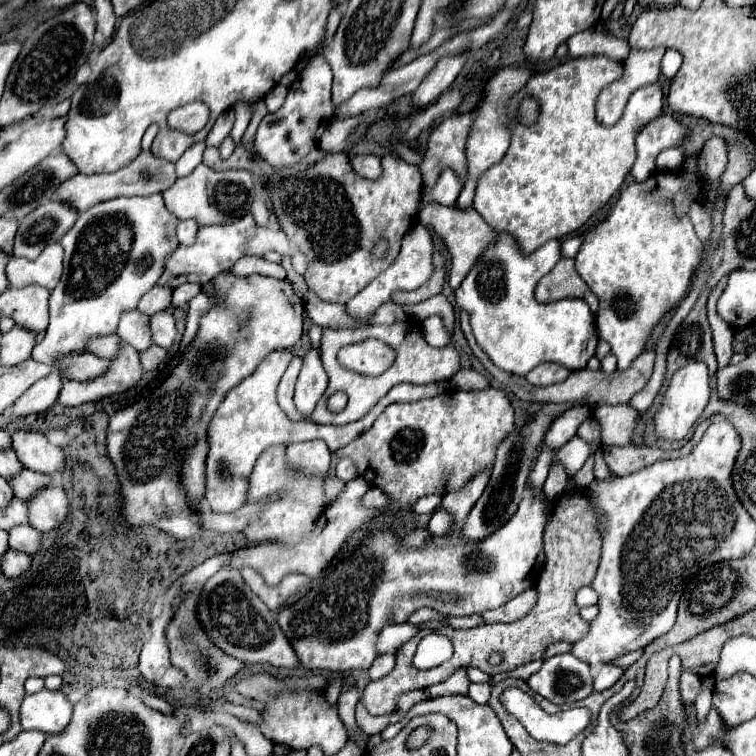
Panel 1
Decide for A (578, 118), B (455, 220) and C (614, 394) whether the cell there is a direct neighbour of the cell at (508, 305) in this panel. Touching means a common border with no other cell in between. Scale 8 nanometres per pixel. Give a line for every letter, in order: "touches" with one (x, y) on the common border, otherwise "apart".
A: touches (520, 247)
B: touches (475, 262)
C: touches (483, 348)

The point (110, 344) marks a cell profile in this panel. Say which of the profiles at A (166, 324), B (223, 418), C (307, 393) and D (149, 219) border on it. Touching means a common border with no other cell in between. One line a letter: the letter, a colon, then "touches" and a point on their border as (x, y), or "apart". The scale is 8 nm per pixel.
A: apart
B: apart
C: apart
D: touches (96, 335)

